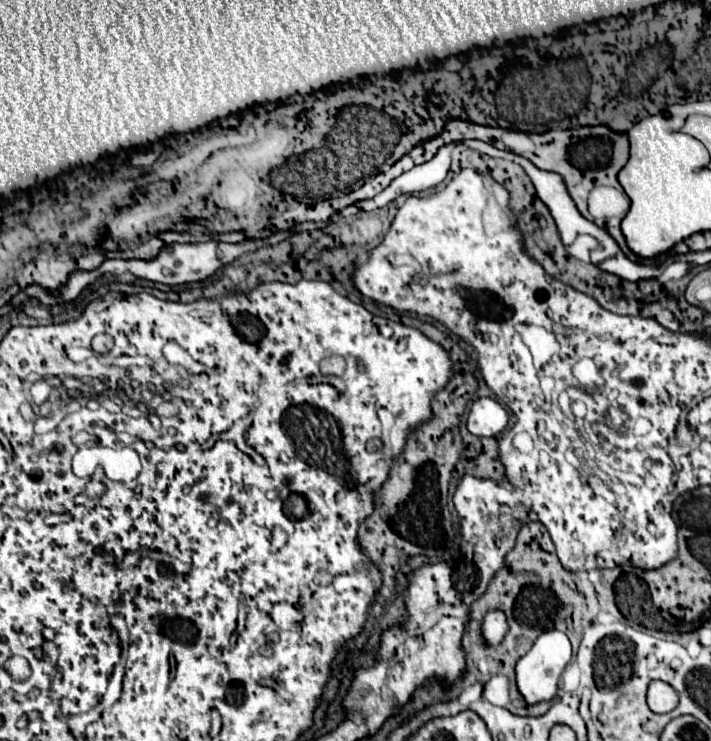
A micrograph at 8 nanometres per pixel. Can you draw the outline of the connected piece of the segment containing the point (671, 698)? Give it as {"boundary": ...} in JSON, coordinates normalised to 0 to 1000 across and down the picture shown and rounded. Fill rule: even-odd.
{"boundary":[[[918,919],[913,924],[913,935],[910,935],[910,951],[918,962],[941,962],[952,954],[955,949],[955,938],[952,933],[932,919]]]}

